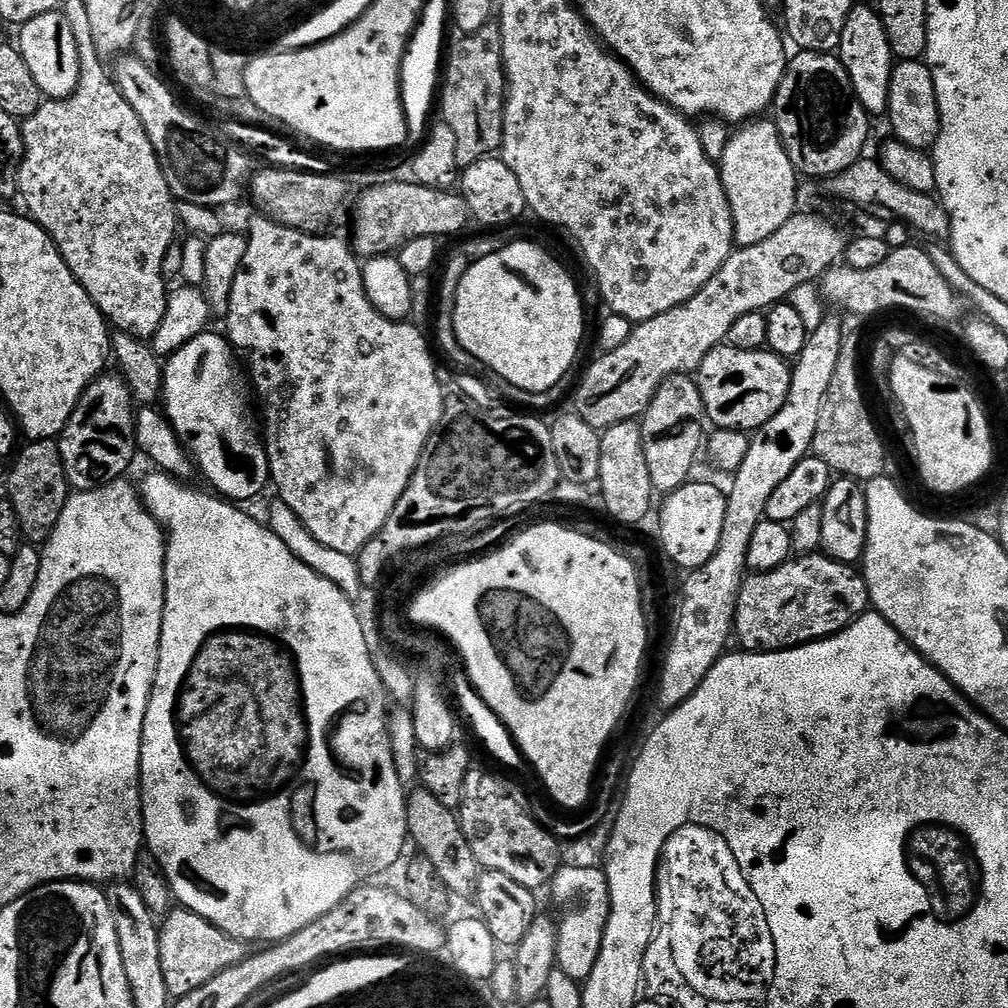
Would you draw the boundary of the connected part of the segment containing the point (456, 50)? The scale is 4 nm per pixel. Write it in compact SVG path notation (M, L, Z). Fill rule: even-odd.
M490 22L482 30L477 32L469 32L459 37L461 40L452 48L452 53L447 53L446 67L442 72L442 96L444 92L444 116L443 123L450 126L450 130L454 130L454 139L458 142L458 162L461 169L468 168L474 162L478 162L482 158L491 156L501 151L502 145L506 140L506 113L504 110L504 101L506 99L506 77L504 75L504 59L502 58L502 34L500 33L499 23Z

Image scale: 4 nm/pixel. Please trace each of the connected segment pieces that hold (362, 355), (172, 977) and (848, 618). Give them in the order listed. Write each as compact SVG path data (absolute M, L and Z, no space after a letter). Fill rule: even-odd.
M257 215L256 221L246 229L248 245L246 256L242 260L234 280L233 292L230 294L229 312L226 317L228 330L226 336L233 349L248 359L246 372L254 389L255 399L260 399L264 407L264 426L262 439L268 452L271 483L276 484L275 495L302 518L306 530L322 542L322 546L331 546L342 554L356 556L374 537L380 533L382 526L390 518L398 498L406 490L410 478L420 461L422 450L430 434L442 418L446 391L440 385L440 376L436 373L436 360L432 357L433 345L412 325L412 322L386 318L370 302L364 285L364 269L355 251L347 239L339 240L333 234L311 236L309 232L299 232L269 220L267 216Z
M173 907L160 924L160 949L162 950L162 978L166 978L169 997L179 998L206 986L231 964L242 962L250 948L243 940L228 936L218 926L206 922L189 908Z
M823 554L796 556L774 570L749 575L741 584L736 603L734 636L740 639L739 647L749 652L778 652L835 636L869 608L868 584L853 565L839 564Z

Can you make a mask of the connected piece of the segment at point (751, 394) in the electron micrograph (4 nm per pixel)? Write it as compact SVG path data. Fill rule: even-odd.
M719 346L703 358L694 379L700 387L704 414L716 428L749 434L763 428L786 402L792 370L787 359L769 350L738 350Z

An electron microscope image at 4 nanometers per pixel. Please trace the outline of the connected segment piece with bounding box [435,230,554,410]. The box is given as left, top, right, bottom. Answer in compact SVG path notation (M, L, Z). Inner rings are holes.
M504 230L497 231L495 234L484 234L488 236L476 236L473 240L468 240L464 245L461 246L460 252L456 252L452 257L448 260L448 265L444 268L444 277L440 280L440 301L436 304L436 340L435 343L438 345L440 343L440 348L442 351L448 355L448 360L452 364L457 364L458 367L461 368L464 372L469 372L470 375L473 376L476 380L481 380L482 383L485 384L488 388L493 388L496 392L501 392L502 395L505 396L506 399L509 400L512 404L525 404L525 409L528 410L540 410L536 408L544 408L548 403L551 402L552 398L554 398L553 390L542 390L541 392L531 392L530 390L522 390L522 386L514 386L510 382L506 382L506 378L502 378L502 374L494 374L494 370L490 370L490 366L486 366L482 362L478 362L478 358L474 358L474 354L470 354L464 349L460 343L458 342L458 338L456 337L456 331L454 330L454 306L456 305L456 295L458 294L458 286L462 282L462 278L466 274L466 270L470 270L470 266L472 265L473 258L479 258L482 256L489 256L490 254L494 254L498 250L502 250L505 248L508 243L510 243L510 236L507 236L509 233Z

